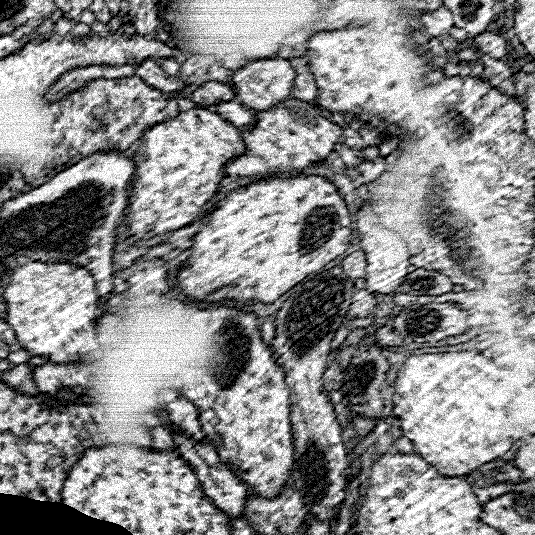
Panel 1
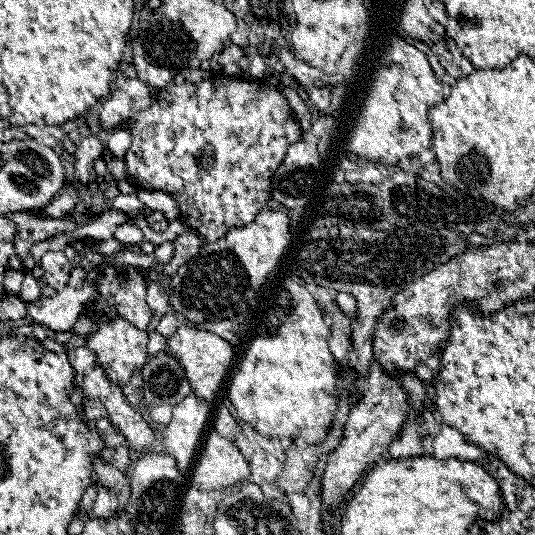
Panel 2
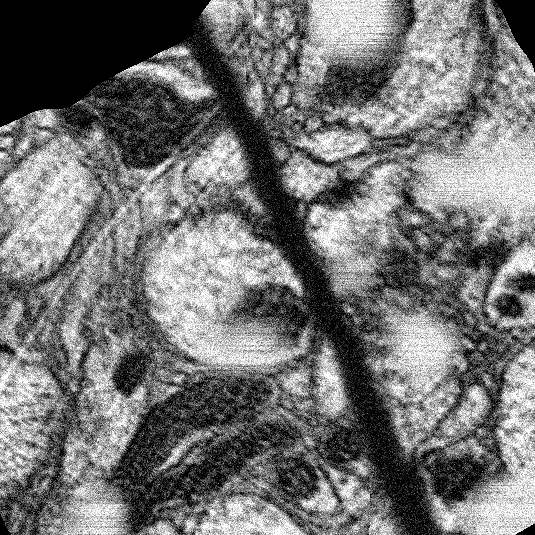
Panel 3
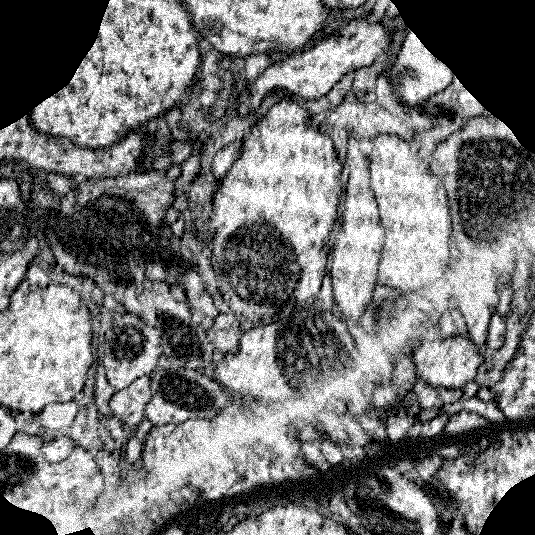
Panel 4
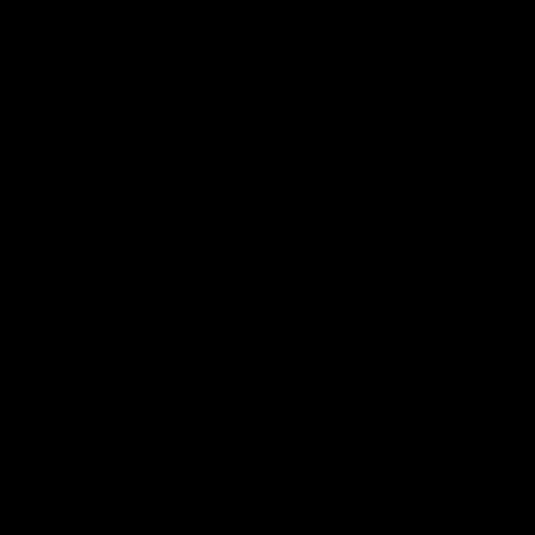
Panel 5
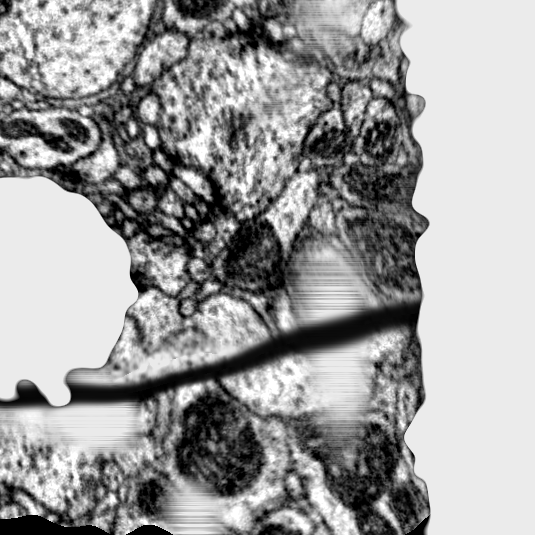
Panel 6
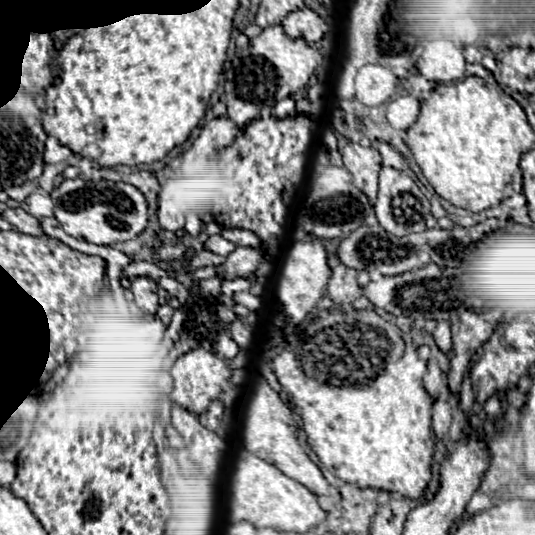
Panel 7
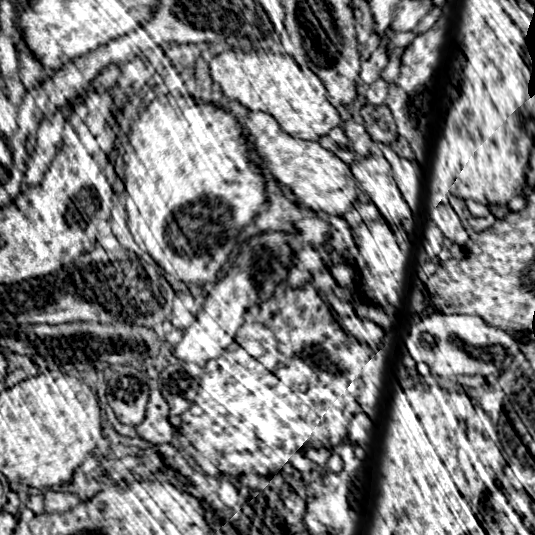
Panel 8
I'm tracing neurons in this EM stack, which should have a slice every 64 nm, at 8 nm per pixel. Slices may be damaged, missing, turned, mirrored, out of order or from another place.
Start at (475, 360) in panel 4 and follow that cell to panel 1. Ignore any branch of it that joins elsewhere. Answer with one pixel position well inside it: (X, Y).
(262, 81)

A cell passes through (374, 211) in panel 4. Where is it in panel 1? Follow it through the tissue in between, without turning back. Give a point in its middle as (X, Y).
(299, 133)

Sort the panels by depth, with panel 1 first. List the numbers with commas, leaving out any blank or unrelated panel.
1, 8, 3, 6, 2, 7, 4

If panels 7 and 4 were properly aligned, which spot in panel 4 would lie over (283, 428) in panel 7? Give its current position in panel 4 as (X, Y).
(347, 238)

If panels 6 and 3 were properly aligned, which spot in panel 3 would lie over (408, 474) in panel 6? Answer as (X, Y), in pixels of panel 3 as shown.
(92, 141)

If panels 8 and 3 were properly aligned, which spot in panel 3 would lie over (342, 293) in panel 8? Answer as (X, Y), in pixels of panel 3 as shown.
(346, 308)

